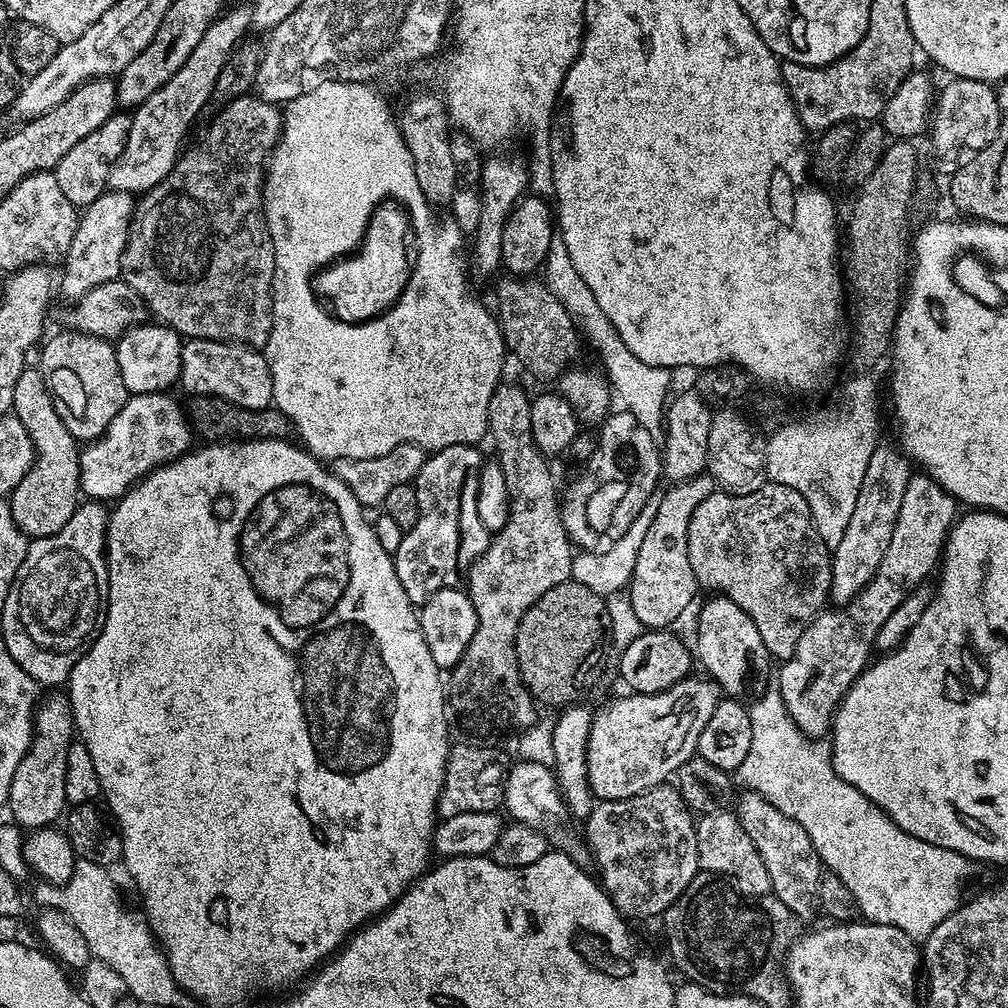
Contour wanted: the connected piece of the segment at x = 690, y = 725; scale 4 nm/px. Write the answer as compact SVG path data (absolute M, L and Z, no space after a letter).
M689 676L664 691L650 695L628 692L595 711L587 744L588 784L595 799L625 800L656 788L669 781L695 755L698 737L720 701L715 685L704 680Z

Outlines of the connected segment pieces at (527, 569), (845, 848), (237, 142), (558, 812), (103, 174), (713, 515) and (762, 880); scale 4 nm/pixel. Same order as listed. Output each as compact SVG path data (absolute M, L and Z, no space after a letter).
M507 382L497 384L490 398L487 435L492 438L493 446L500 451L498 463L506 478L508 491L508 521L489 539L484 551L479 553L466 569L466 584L468 580L466 591L476 611L476 629L474 638L470 638L462 658L450 669L451 707L453 704L466 719L473 720L484 728L527 730L536 723L538 704L524 684L516 661L518 626L526 610L530 610L530 606L534 606L534 602L538 602L538 598L542 598L546 590L566 582L572 574L574 545L568 539L568 531L565 530L560 517L561 497L556 496L556 480L548 469L549 457L538 450L530 430L531 409L530 396L527 396L516 384L507 384Z
M772 690L772 692L767 692L768 691L765 691L763 694L760 694L765 694L765 696L758 697L748 708L748 713L750 714L750 750L747 752L745 760L742 761L742 766L736 769L734 773L735 779L737 781L740 779L742 783L748 784L744 786L765 796L773 806L778 810L782 810L782 814L794 818L794 822L798 822L798 826L802 826L802 830L806 830L806 834L810 834L810 842L814 842L814 850L820 855L821 865L823 865L831 875L842 878L842 882L846 882L846 887L850 890L850 894L854 894L854 898L856 899L859 915L863 917L865 921L874 924L889 924L891 927L897 927L898 930L904 931L916 942L923 941L951 912L956 911L956 909L960 907L962 903L960 891L963 890L964 883L968 880L968 867L970 867L968 857L958 854L949 848L934 846L930 842L922 842L922 838L914 838L910 833L902 831L902 829L889 818L887 812L882 811L877 804L872 804L870 798L866 798L857 788L850 786L842 777L836 775L836 771L832 769L830 763L829 749L825 747L825 745L824 748L820 745L823 743L817 742L815 739L804 735L804 731L790 718L790 714L782 702L779 691Z
M255 94L240 96L223 105L212 125L204 132L200 144L185 151L174 164L167 177L139 197L132 213L132 227L128 229L126 250L120 259L120 276L144 299L149 313L167 328L173 328L181 338L194 340L226 340L233 344L246 344L249 348L262 350L270 338L272 322L272 275L274 274L274 246L264 220L264 169L276 141L280 138L282 112L275 104L261 100Z
M520 758L508 769L508 778L504 781L504 803L512 815L511 819L517 824L527 824L545 837L553 849L565 852L569 861L577 866L589 863L590 849L578 833L572 829L572 820L568 817L568 804L565 793L560 790L556 773L551 767L542 762L534 762Z
M117 110L94 134L86 134L82 142L77 142L72 149L66 150L62 158L56 163L54 169L58 178L58 187L62 189L62 195L66 197L77 210L83 210L90 206L109 187L111 168L118 162L126 146L127 135L130 134L132 117L127 111Z
M765 482L756 493L746 494L745 496L732 495L725 490L712 492L708 498L699 504L690 518L689 554L690 563L693 566L694 574L697 576L699 587L704 590L709 588L709 593L725 596L730 598L730 602L737 604L754 622L754 626L758 626L758 634L762 634L762 642L766 646L769 657L776 659L777 656L777 661L783 662L791 658L794 654L794 646L798 646L798 638L802 638L806 626L810 626L812 619L829 603L828 591L831 588L832 564L830 550L824 545L818 534L816 523L813 522L810 514L810 506L806 506L806 498L802 498L802 494L798 494L798 490L790 490L790 486Z
M721 810L701 815L695 821L695 826L698 858L703 871L735 882L741 893L752 898L767 896L771 893L770 874L766 874L766 866L754 842L750 842L750 834L742 830L742 822L736 817L735 811Z

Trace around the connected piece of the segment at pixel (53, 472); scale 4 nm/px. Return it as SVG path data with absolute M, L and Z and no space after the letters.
M28 366L18 376L17 385L14 386L14 402L12 412L26 428L33 446L35 459L31 469L23 476L21 482L11 491L8 501L14 522L19 529L31 539L38 537L48 538L50 534L63 532L66 522L76 512L80 502L80 455L77 440L68 432L67 426L61 422L52 404L52 396L44 384L39 369Z

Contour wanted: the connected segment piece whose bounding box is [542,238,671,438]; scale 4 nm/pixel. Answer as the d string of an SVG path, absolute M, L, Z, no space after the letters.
M553 239L548 256L544 260L542 277L548 283L548 288L552 291L551 299L557 300L559 307L566 314L570 314L572 323L582 333L583 339L592 343L594 351L600 355L601 367L608 378L612 387L613 395L620 401L622 400L623 409L638 419L639 424L646 431L654 436L661 437L664 432L665 409L668 404L670 391L671 373L664 368L651 367L648 363L642 362L626 348L626 342L618 338L618 330L602 314L602 306L598 306L598 298L594 298L594 290L582 282L578 270L574 270L574 262L570 262L570 254L566 250L563 240Z

